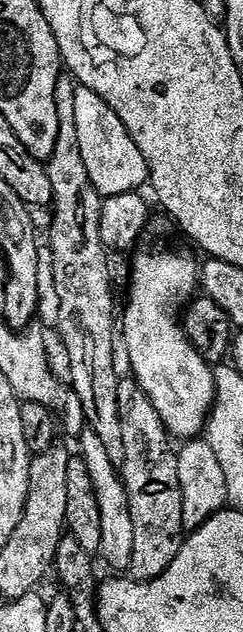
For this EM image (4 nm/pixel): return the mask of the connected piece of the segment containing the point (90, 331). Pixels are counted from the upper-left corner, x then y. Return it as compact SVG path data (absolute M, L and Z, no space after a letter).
M63 73L58 76L56 85L56 117L59 121L59 133L56 137L56 149L48 161L50 180L54 202L54 220L50 223L48 244L54 258L56 295L60 299L60 317L56 334L62 338L62 347L66 350L66 359L70 362L69 386L80 397L80 405L84 409L84 417L89 430L100 437L104 449L108 449L108 457L112 457L112 465L118 468L124 465L124 425L120 423L120 401L116 397L116 389L120 372L114 364L114 335L116 339L116 311L114 315L114 287L110 284L110 263L106 260L108 250L100 239L100 213L103 196L92 185L92 177L88 177L88 169L84 166L84 157L80 157L80 137L76 134L76 80L73 75Z

